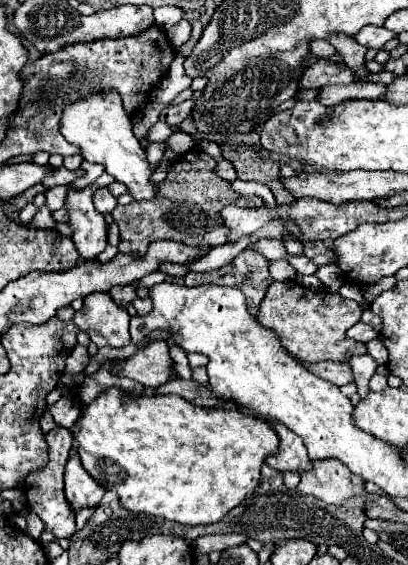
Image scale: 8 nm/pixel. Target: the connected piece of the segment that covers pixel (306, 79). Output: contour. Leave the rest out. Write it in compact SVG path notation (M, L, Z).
M317 61L305 71L305 75L301 79L301 87L321 89L331 83L351 83L351 81L355 81L355 79L353 79L353 73L349 71L349 67L345 67L345 63Z

